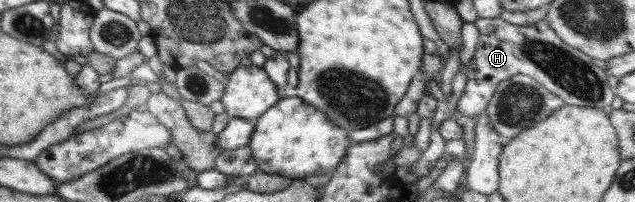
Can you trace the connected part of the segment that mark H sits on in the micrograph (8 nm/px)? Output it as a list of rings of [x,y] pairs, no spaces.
[[[478,18],[474,22],[475,27],[481,34],[479,43],[475,47],[475,54],[467,64],[467,82],[465,92],[459,102],[454,116],[467,116],[473,118],[486,112],[487,106],[501,81],[511,78],[517,74],[526,74],[532,76],[537,82],[545,86],[552,94],[558,94],[566,104],[570,106],[592,107],[601,110],[603,113],[612,112],[611,105],[616,95],[609,87],[605,70],[593,63],[593,60],[587,53],[577,50],[564,44],[561,38],[547,25],[545,20],[537,22],[530,26],[520,26],[511,24],[501,18]]]

